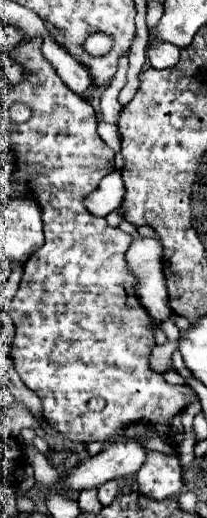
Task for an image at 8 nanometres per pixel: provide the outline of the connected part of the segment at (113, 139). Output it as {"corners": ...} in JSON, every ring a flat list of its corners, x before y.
{"corners":[[104,125,104,128,97,129,98,134,104,140,104,142,115,152,118,153,121,150,121,137,116,125,109,126]]}

